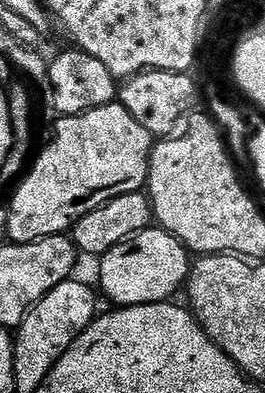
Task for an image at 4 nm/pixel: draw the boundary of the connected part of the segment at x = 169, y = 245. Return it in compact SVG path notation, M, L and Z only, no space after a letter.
M153 226L111 248L106 255L99 257L98 264L99 291L103 295L105 292L113 300L113 305L129 308L171 301L175 297L172 295L188 283L190 253L184 243L171 236L165 228Z

